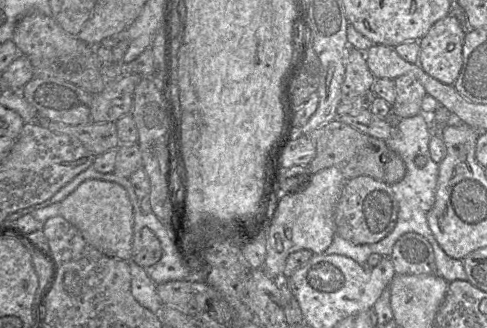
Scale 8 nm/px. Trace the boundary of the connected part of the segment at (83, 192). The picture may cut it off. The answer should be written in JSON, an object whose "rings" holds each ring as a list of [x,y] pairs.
{"rings":[[[98,179],[83,181],[60,202],[59,215],[75,226],[89,245],[103,254],[124,261],[133,257],[133,206],[127,191],[118,183]]]}

